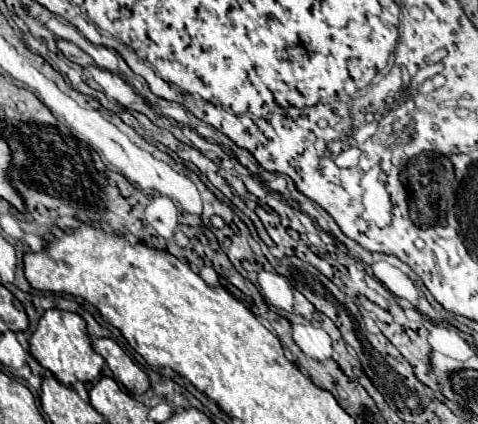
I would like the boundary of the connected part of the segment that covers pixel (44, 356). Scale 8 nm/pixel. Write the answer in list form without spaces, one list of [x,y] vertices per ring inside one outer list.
[[[49,309],[43,313],[33,337],[29,339],[29,351],[39,361],[39,365],[49,369],[65,385],[73,385],[77,381],[81,383],[97,381],[105,363],[105,359],[91,347],[89,335],[85,331],[85,321],[77,313],[61,309]]]

